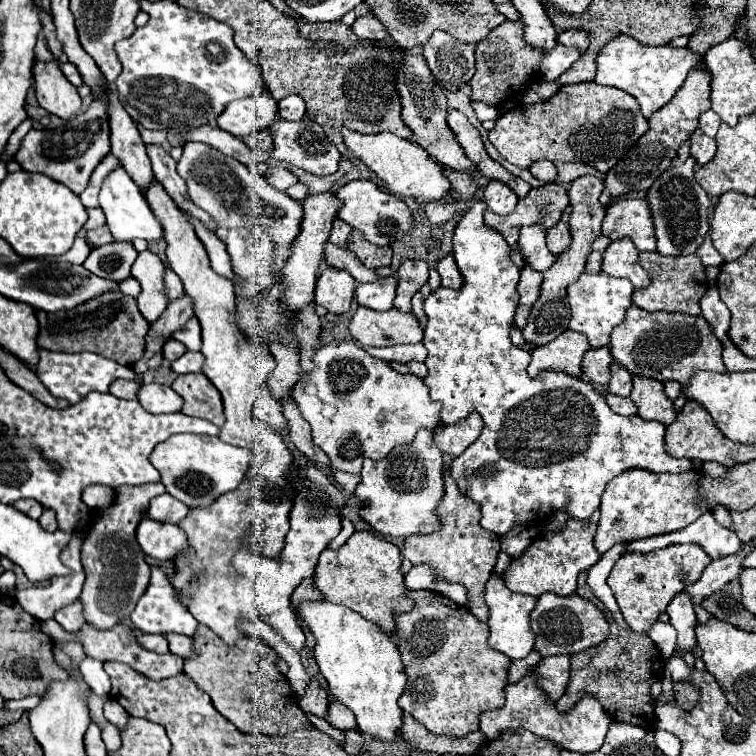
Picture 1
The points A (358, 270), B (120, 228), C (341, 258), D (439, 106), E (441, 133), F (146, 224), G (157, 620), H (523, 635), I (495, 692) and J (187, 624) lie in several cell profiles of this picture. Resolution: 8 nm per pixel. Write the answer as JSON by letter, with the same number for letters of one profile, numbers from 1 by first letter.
{"A":1,"B":2,"C":1,"D":3,"E":3,"F":2,"G":4,"H":5,"I":6,"J":4}

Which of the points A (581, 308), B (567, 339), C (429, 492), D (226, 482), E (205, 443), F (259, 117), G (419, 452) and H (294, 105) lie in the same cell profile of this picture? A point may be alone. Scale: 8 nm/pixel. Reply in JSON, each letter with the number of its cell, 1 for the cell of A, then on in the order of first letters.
{"A":1,"B":2,"C":3,"D":4,"E":4,"F":5,"G":3,"H":6}

